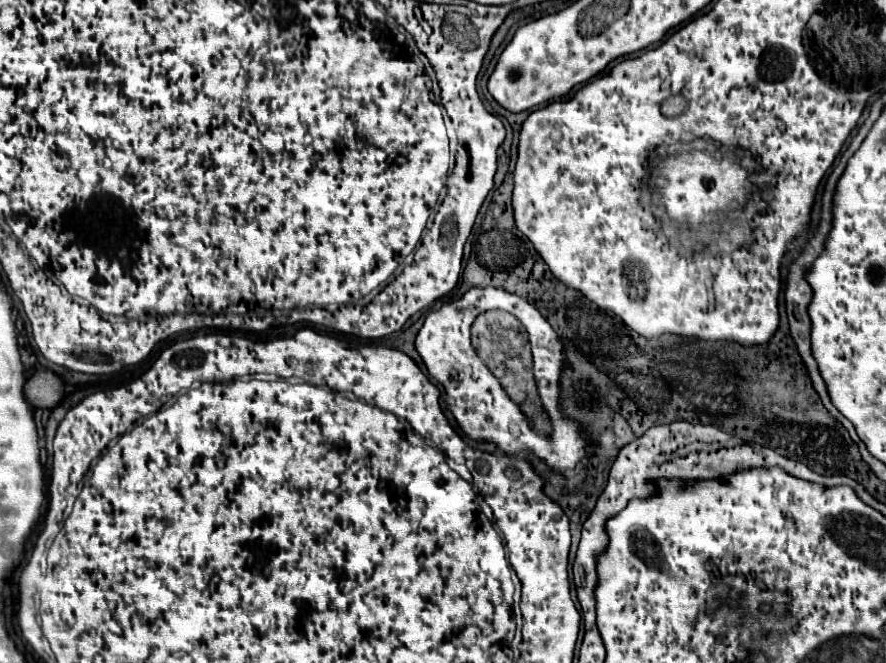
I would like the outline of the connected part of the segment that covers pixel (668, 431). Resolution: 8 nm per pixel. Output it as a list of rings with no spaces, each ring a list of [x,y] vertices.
[[[673,422],[673,424],[665,424],[665,426],[653,426],[635,442],[623,446],[617,460],[611,466],[607,488],[603,490],[603,494],[597,500],[595,510],[591,512],[587,522],[583,524],[581,542],[579,542],[577,558],[573,564],[573,574],[575,574],[573,580],[575,580],[577,600],[581,604],[583,626],[585,626],[585,636],[583,636],[581,644],[583,646],[601,646],[603,644],[601,634],[599,634],[597,624],[595,624],[595,586],[597,586],[597,556],[607,548],[605,524],[609,518],[617,516],[633,498],[645,500],[651,494],[655,494],[657,492],[655,482],[659,478],[681,480],[681,482],[717,480],[717,478],[727,478],[739,470],[753,470],[753,468],[767,468],[767,466],[769,468],[773,468],[773,466],[783,468],[787,474],[791,474],[795,478],[801,478],[801,480],[807,480],[813,484],[821,484],[825,488],[841,486],[841,484],[847,484],[847,486],[853,484],[853,480],[847,476],[825,476],[821,480],[821,476],[817,476],[817,472],[809,470],[801,462],[783,458],[769,448],[757,446],[757,452],[755,452],[741,438],[729,436],[715,426],[701,426],[701,424],[691,424],[691,422]]]

